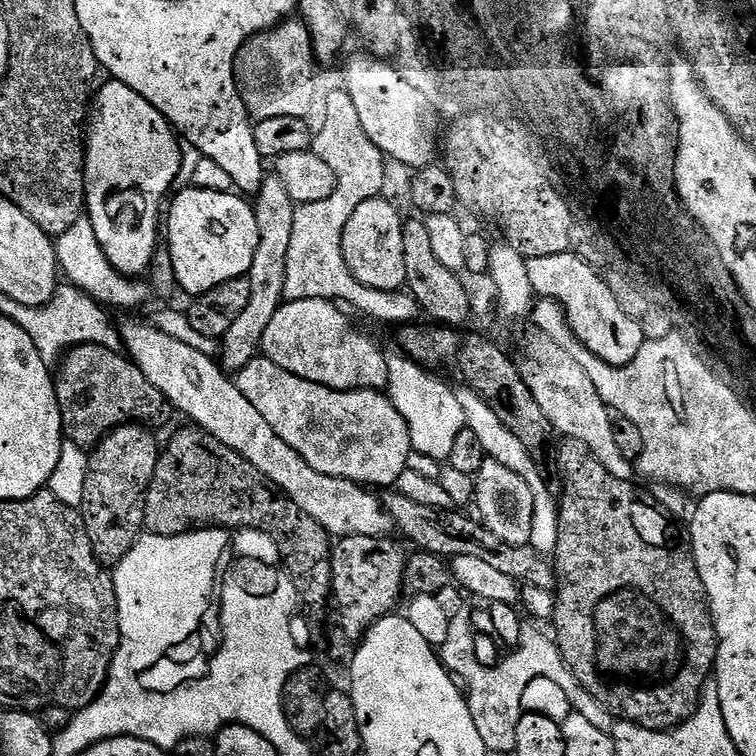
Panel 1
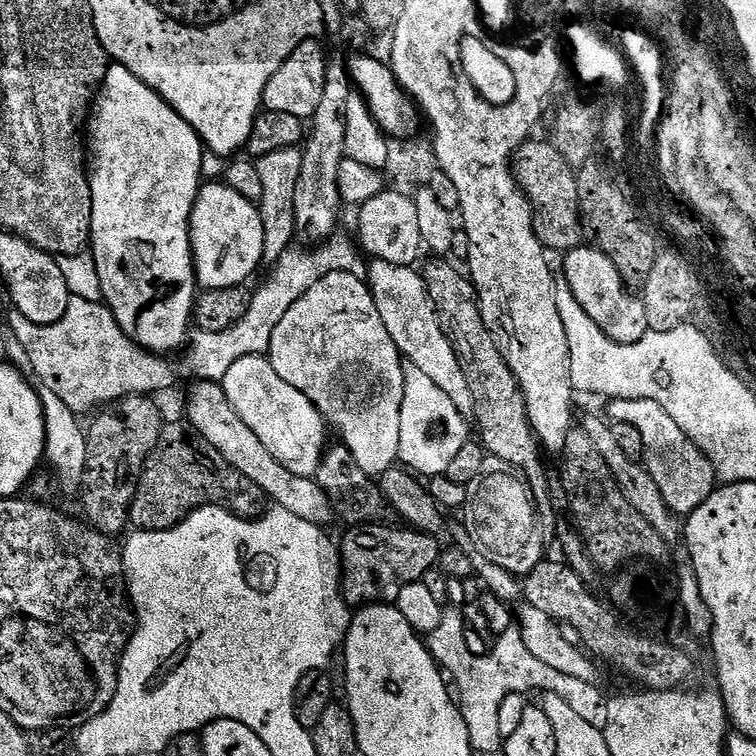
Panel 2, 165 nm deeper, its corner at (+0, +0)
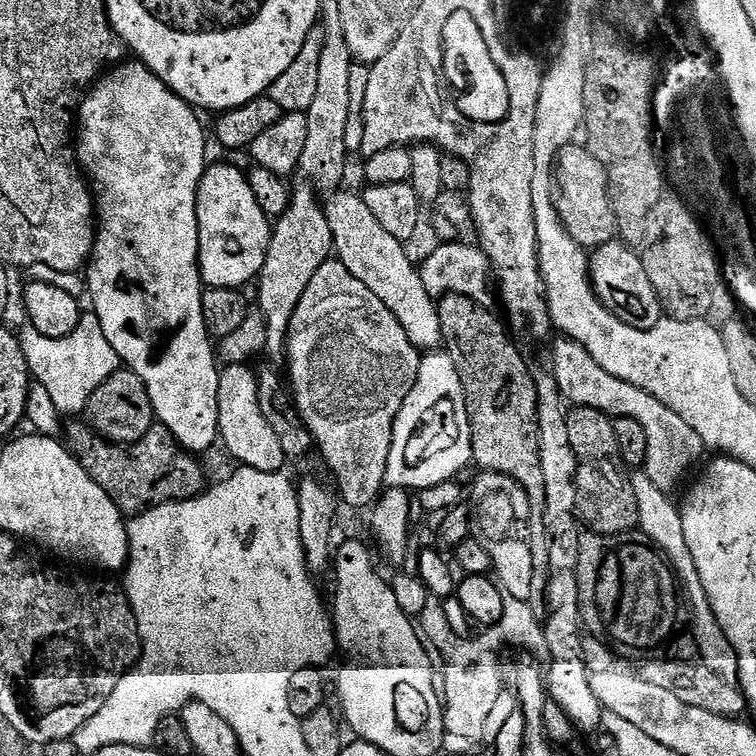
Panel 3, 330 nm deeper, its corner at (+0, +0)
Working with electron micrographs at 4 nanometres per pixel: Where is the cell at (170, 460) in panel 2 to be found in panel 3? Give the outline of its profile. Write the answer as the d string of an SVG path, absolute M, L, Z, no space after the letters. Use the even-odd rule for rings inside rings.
M87 423L72 424L63 429L62 440L76 460L106 490L106 494L120 508L125 517L131 518L163 504L190 500L205 491L204 468L197 457L184 451L164 425L153 423L152 429L137 444L127 447L110 444L96 435Z

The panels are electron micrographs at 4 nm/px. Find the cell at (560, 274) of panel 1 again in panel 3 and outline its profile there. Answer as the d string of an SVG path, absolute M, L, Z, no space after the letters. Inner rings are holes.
M619 239L595 249L590 256L590 279L597 298L626 326L648 332L662 319L660 299L650 286L646 266L640 261L640 252Z

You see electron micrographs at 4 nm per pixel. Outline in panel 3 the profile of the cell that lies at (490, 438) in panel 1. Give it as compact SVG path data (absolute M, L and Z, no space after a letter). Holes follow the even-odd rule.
M336 190L323 201L326 222L330 222L332 246L340 263L358 278L398 318L402 330L406 330L406 338L415 348L436 350L441 347L444 335L440 319L436 313L437 301L422 286L417 265L412 265L405 245L394 234L378 223L378 218L366 206L363 195L345 190ZM329 199L329 200L328 200ZM437 347L437 348L436 348ZM428 348L428 349L427 349Z

